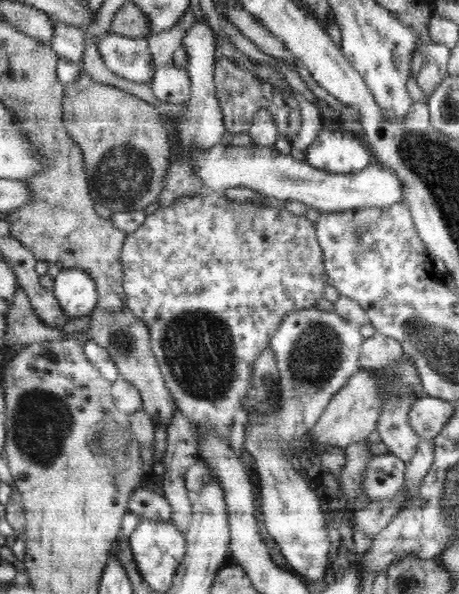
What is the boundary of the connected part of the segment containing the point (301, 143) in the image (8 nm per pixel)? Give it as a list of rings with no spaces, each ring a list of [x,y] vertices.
[[[291,89],[291,92],[295,100],[299,102],[299,109],[301,109],[301,126],[298,130],[298,135],[291,141],[292,148],[307,151],[307,148],[323,129],[319,118],[319,110],[309,100],[305,100],[305,97],[299,92],[293,89]]]

